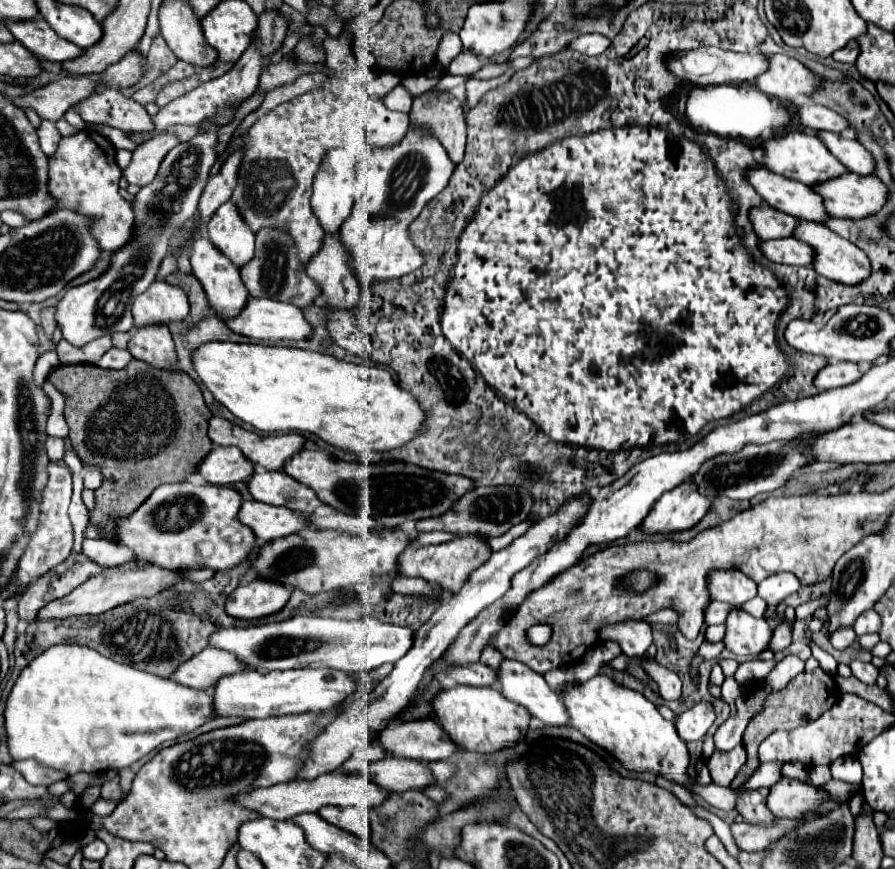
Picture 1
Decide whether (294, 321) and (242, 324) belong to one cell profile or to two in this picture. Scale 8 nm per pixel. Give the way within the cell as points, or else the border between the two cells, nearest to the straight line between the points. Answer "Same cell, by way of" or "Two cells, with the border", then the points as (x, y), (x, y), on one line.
Same cell, by way of (255, 321)

